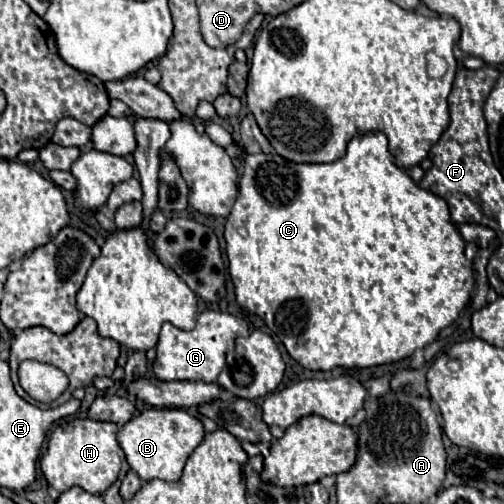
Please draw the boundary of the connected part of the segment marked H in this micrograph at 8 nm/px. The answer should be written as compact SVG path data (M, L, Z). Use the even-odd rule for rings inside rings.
M72 419L58 425L48 439L44 457L40 459L46 481L60 493L74 485L96 495L104 493L118 479L122 465L122 449L116 441L116 431L116 423L102 423L92 419Z

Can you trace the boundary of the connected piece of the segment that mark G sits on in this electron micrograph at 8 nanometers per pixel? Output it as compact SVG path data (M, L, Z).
M204 311L196 327L192 331L182 331L172 323L164 323L160 331L160 339L156 345L156 359L154 359L154 375L160 381L206 381L214 383L220 371L227 366L226 354L228 349L234 349L238 337L248 337L250 331L246 321L234 317L230 313L220 311Z

